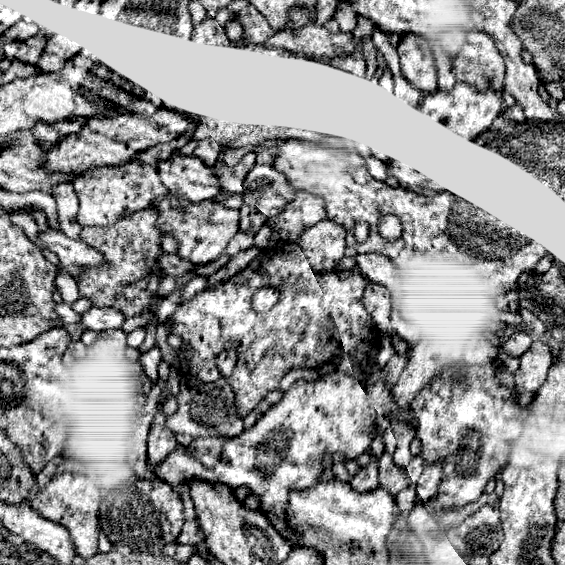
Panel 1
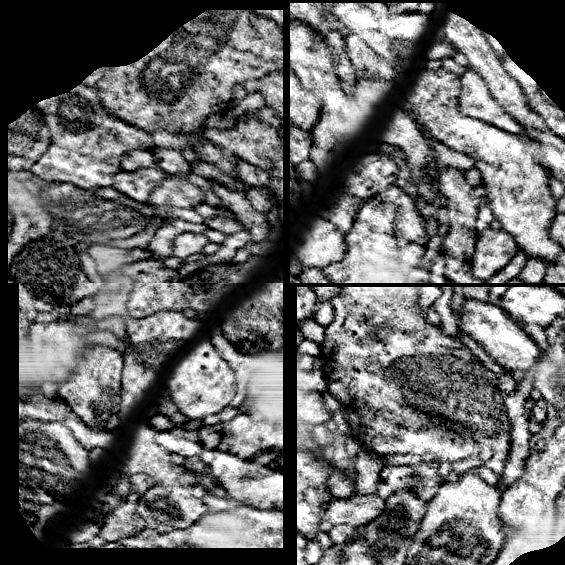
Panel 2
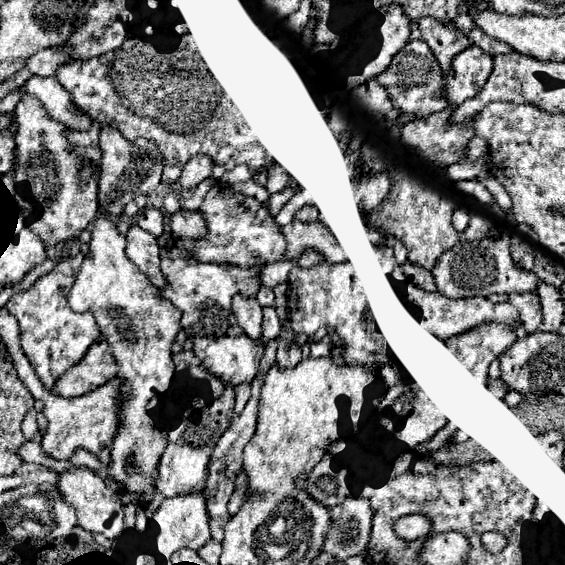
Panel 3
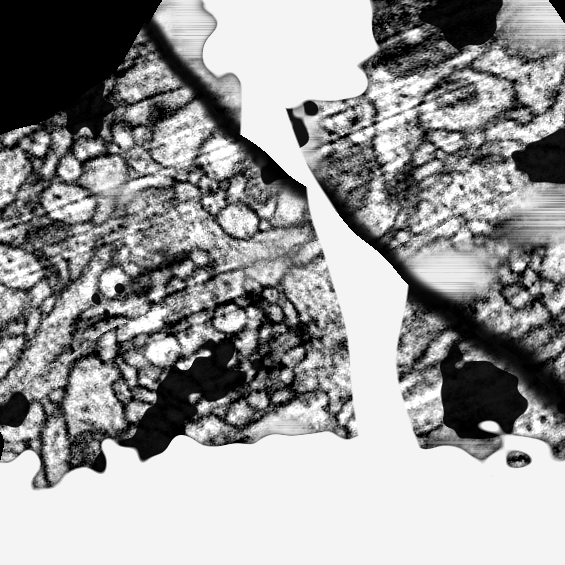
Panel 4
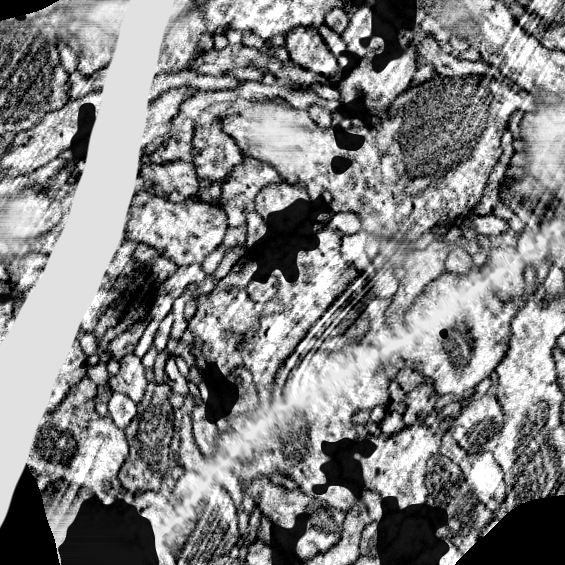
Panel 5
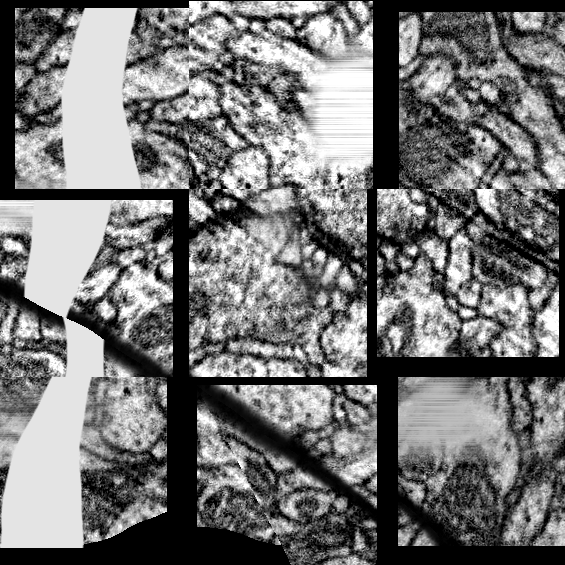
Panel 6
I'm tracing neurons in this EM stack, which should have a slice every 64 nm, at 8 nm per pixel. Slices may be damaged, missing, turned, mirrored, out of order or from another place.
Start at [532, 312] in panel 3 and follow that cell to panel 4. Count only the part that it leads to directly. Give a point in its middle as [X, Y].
[518, 294]

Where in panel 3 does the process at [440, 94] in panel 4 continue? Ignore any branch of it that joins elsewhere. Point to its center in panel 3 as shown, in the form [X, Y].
[518, 80]

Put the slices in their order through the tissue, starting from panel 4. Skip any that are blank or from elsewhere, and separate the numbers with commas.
4, 6, 2, 5, 1, 3

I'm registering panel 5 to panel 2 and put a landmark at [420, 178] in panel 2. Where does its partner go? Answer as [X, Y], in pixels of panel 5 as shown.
[220, 94]

